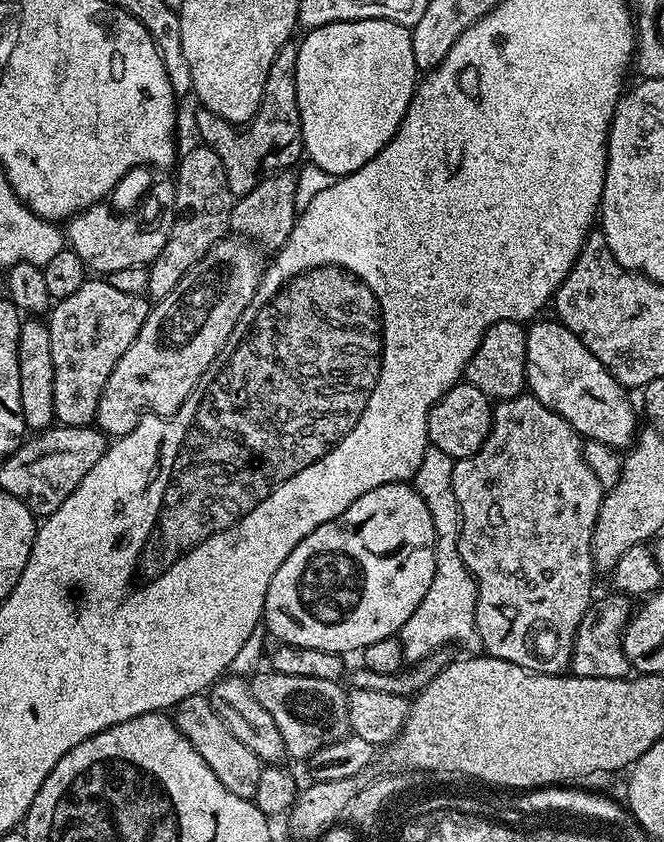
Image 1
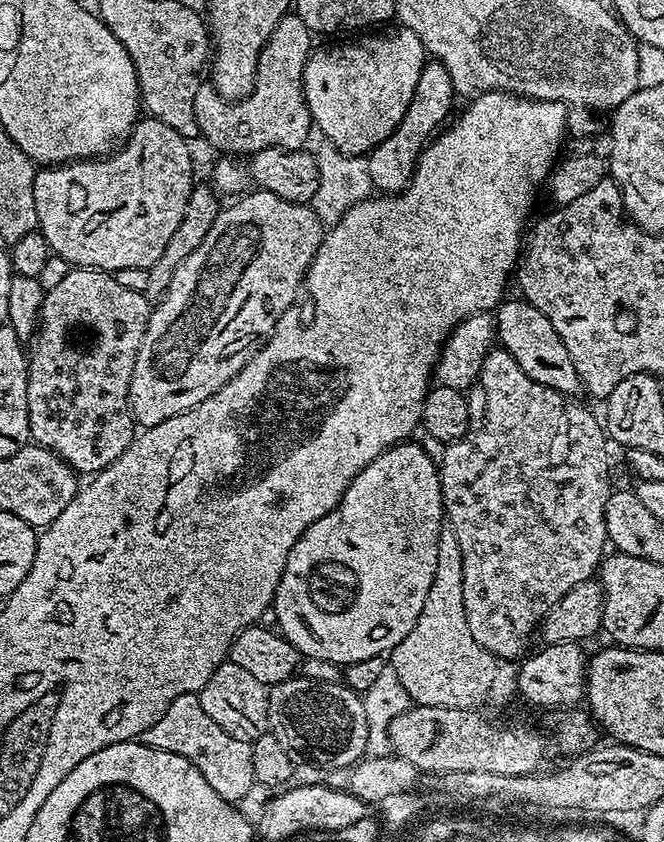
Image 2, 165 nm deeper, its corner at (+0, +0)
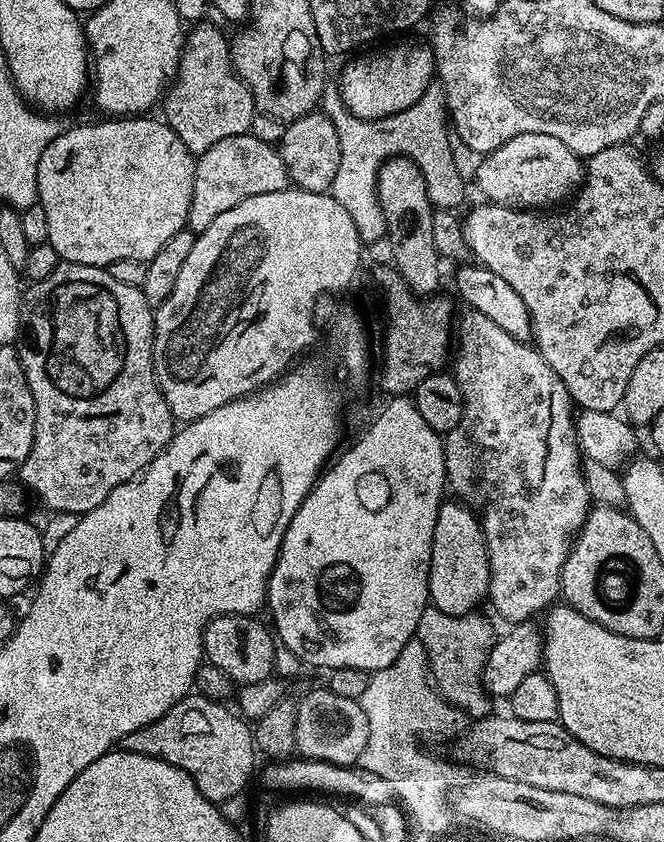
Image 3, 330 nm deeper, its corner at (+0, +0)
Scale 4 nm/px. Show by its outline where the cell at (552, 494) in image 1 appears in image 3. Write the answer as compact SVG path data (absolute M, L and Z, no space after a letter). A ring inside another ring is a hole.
M468 308L459 313L454 324L454 360L456 356L456 369L454 375L458 386L462 390L464 409L462 418L454 430L450 430L443 437L444 442L444 474L447 487L457 501L467 504L476 513L480 529L484 531L484 541L490 562L490 586L488 587L488 600L492 608L507 622L528 622L533 619L535 612L543 613L549 606L557 603L560 596L560 575L562 566L566 562L568 552L574 543L574 534L579 533L581 526L586 522L590 511L590 497L584 481L582 467L582 453L580 445L576 443L576 422L574 419L574 405L566 386L562 386L562 378L550 370L550 366L542 358L542 354L531 343L510 338L506 330L500 327L486 314L478 314L478 310Z

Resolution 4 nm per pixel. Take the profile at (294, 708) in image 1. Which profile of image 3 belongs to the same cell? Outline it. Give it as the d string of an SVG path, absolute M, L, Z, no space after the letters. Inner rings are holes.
M320 686L296 705L296 752L306 760L321 760L326 763L355 765L366 750L368 720L359 700L342 698L326 686Z

